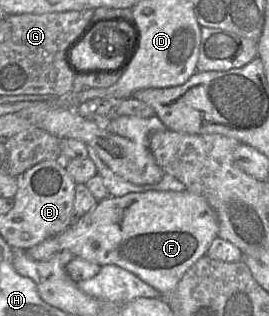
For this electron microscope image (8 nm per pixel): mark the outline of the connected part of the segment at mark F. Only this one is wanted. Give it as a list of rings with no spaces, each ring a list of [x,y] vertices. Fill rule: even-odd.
[[[187,190],[148,191],[104,198],[66,230],[52,238],[56,238],[61,247],[68,249],[75,258],[101,267],[108,264],[117,265],[151,285],[161,296],[172,296],[183,275],[200,258],[206,256],[212,241],[218,237],[218,232],[217,214],[202,196]]]

